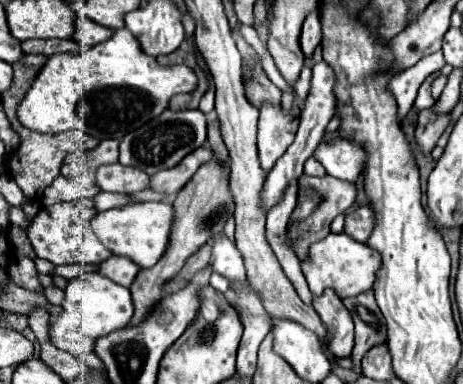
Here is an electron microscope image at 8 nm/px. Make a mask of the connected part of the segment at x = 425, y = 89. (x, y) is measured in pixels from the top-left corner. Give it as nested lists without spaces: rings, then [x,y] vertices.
[[[438,72],[431,74],[420,86],[416,100],[414,102],[414,107],[417,114],[421,110],[431,107],[434,104],[435,100],[431,96],[431,85],[439,75],[440,74]]]

